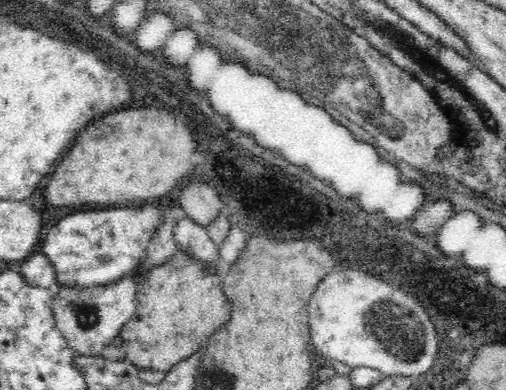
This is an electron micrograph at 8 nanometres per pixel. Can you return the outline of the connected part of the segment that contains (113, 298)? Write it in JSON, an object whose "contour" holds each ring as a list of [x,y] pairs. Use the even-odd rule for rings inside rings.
{"contour":[[[126,276],[100,287],[64,288],[56,285],[53,304],[56,328],[78,354],[100,354],[121,334],[125,324],[134,316],[138,304],[139,285],[139,280],[135,276]]]}

